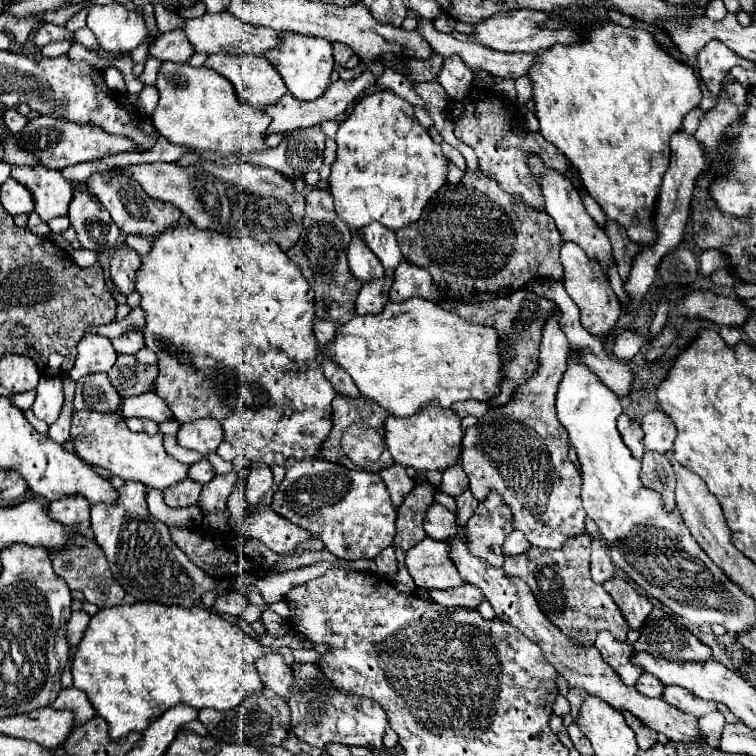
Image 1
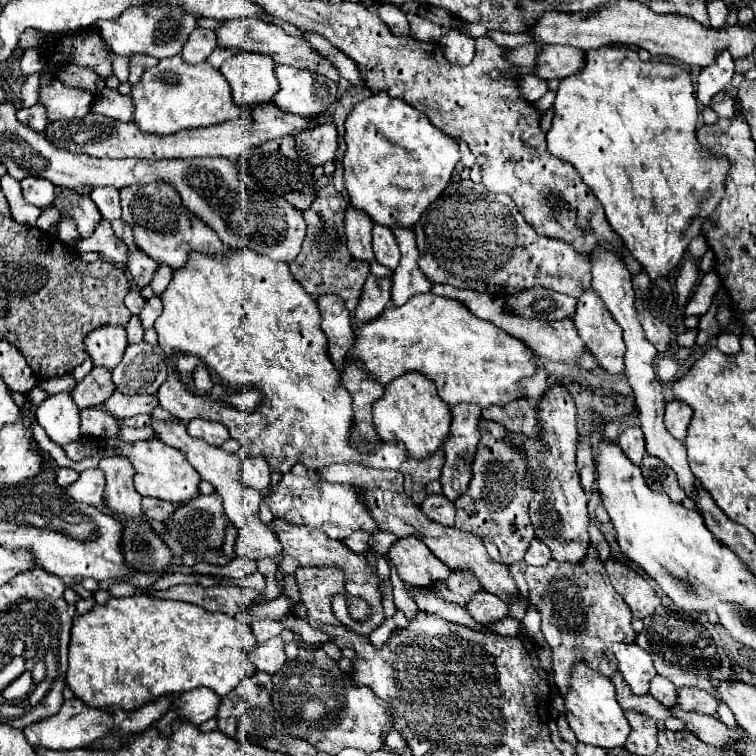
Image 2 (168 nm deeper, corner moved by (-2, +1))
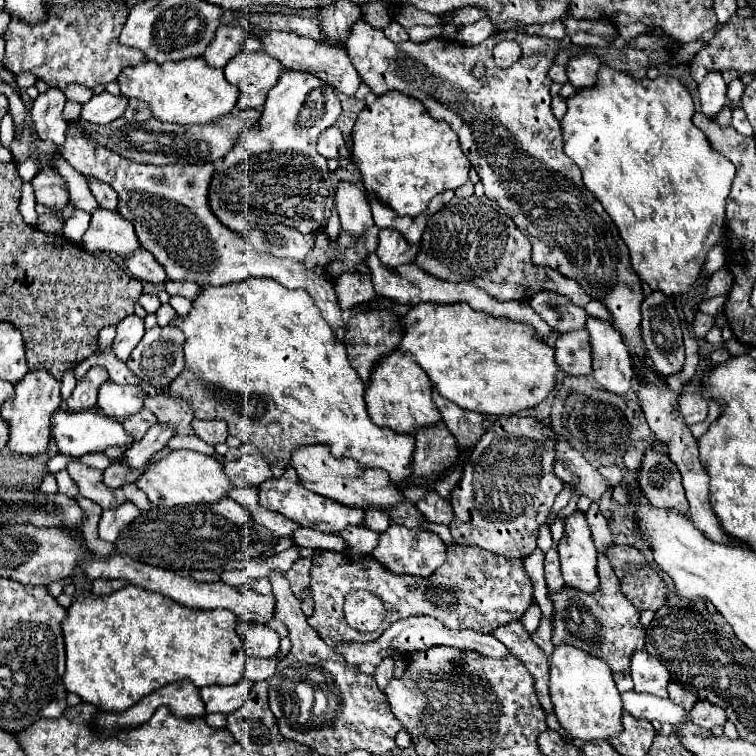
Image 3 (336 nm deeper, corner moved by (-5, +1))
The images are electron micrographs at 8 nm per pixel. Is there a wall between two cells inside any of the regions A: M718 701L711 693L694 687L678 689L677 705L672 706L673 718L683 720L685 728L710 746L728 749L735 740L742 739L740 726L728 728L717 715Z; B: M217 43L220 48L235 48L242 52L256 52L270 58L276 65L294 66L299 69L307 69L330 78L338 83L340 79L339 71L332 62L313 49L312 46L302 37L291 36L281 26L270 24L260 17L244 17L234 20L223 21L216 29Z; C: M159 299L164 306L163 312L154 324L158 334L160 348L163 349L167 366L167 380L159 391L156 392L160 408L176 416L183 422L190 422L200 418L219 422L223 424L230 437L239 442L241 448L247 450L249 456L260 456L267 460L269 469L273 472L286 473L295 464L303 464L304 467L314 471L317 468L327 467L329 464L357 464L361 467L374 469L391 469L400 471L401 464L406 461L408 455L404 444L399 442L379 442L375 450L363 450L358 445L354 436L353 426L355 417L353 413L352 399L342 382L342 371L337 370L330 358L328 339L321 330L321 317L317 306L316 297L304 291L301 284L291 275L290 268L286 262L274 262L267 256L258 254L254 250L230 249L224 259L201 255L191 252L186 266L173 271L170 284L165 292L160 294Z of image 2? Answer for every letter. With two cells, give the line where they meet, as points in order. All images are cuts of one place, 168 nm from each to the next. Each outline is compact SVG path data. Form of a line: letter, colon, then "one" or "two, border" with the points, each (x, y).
A: two, border (676, 706), (678, 705), (686, 711), (696, 711), (713, 716)
B: one
C: one

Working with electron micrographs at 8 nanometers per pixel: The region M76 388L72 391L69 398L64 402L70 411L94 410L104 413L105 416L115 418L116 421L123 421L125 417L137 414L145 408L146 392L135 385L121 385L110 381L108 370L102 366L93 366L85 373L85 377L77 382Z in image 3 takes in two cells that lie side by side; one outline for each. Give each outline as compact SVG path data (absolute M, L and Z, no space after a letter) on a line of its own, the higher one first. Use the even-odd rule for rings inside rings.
M93 366L85 377L77 382L76 388L64 402L70 411L94 410L97 408L99 391L104 383L109 383L108 370L102 366Z
M109 381L99 391L97 410L116 421L123 421L125 417L137 414L145 408L146 397L146 392L140 386Z

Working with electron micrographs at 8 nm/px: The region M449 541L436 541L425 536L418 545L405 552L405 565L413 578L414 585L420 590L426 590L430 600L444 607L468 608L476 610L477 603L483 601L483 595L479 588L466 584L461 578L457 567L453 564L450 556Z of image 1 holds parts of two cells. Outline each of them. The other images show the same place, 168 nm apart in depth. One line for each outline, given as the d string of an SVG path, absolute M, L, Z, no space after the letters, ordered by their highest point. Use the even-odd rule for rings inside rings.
M425 536L425 539L418 542L418 545L405 552L405 565L409 570L410 577L413 578L414 585L420 590L440 589L447 590L453 587L460 587L466 584L461 578L457 567L453 564L450 556L449 541L436 541Z
M463 584L447 590L431 589L426 592L430 600L436 601L437 604L444 605L444 607L476 610L477 603L484 599L479 588L471 584Z

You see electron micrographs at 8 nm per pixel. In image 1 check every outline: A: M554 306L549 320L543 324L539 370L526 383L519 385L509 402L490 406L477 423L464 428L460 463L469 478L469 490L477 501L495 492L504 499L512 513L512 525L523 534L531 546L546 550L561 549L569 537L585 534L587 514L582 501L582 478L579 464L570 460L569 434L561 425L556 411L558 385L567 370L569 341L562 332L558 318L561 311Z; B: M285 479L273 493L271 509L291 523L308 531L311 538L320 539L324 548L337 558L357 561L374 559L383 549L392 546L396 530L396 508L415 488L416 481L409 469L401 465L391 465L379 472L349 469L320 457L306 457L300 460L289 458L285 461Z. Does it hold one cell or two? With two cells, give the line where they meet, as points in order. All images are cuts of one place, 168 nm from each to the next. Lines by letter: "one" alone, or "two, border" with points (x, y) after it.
A: one
B: two, border (378, 472), (387, 490), (395, 508)

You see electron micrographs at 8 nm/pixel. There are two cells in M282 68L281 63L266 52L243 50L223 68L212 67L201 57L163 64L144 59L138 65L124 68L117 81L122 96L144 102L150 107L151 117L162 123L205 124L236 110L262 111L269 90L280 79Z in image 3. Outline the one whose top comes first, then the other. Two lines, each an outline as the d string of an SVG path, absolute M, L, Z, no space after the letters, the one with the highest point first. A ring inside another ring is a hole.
M263 51L239 52L223 67L225 80L239 92L236 110L263 110L269 90L281 76L281 63Z
M201 57L163 64L144 59L138 65L124 68L117 81L122 96L144 102L150 107L151 117L162 123L205 124L236 112L239 98L237 88L225 80L223 68L212 67Z

